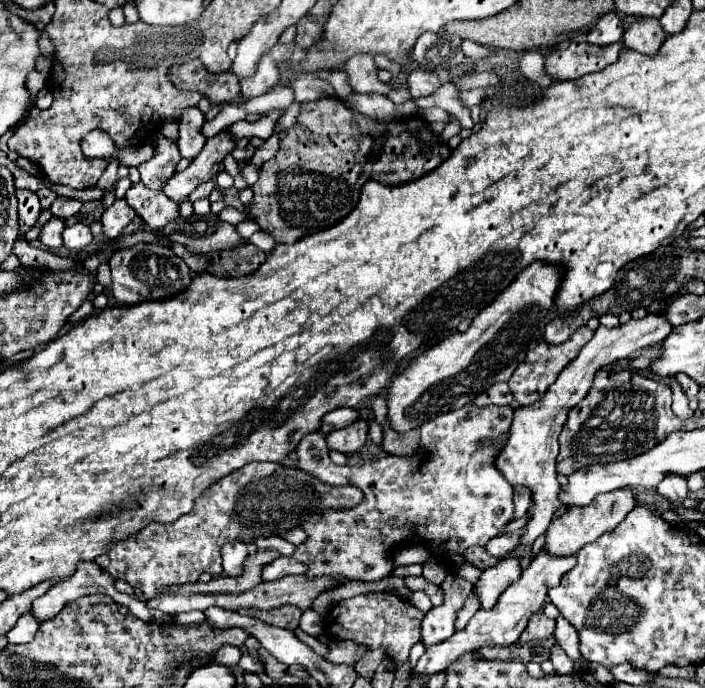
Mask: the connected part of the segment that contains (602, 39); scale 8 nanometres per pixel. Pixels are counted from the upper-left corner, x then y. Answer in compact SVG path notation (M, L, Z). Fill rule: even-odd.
M608 12L590 30L588 42L596 44L596 46L606 46L606 44L614 44L614 42L622 40L622 34L624 34L622 16L618 12Z

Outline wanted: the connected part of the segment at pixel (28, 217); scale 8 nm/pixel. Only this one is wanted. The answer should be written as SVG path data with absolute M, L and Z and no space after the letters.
M16 190L16 198L18 198L20 228L22 228L22 232L28 232L32 228L32 224L36 222L40 210L42 210L40 202L38 202L38 196L30 190Z

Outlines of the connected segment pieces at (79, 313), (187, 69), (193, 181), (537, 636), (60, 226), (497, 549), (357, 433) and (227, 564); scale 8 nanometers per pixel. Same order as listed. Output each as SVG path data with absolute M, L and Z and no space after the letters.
M86 300L72 316L70 316L70 322L72 324L76 324L76 322L80 322L80 320L84 320L86 316L90 316L92 312L96 312L96 308L94 308L94 304L92 304L92 300Z
M190 60L186 64L178 64L178 68L170 68L170 78L174 80L174 84L178 84L178 88L200 92L212 104L230 102L232 98L236 98L236 92L240 92L238 80L232 72L214 76L204 70L198 60Z
M220 132L214 138L208 138L202 152L196 156L196 160L184 170L176 172L164 188L164 194L176 202L182 202L188 198L190 192L194 192L202 182L212 180L218 174L218 168L228 152L234 150L234 140Z
M538 612L530 618L530 624L526 626L526 630L522 632L522 636L518 638L518 646L530 642L530 640L542 640L542 638L550 638L556 630L556 620L548 618L544 612Z
M52 218L40 232L40 242L48 248L58 248L62 246L62 230L64 230L64 220Z
M516 530L512 534L502 534L502 536L496 536L494 540L490 540L490 544L486 544L486 552L490 552L490 556L506 556L510 550L514 550L518 546L518 540L520 540L522 532Z
M360 418L342 430L328 432L326 444L330 450L338 450L342 454L354 454L366 444L366 438L368 438L368 422Z
M230 542L222 548L222 566L226 576L240 576L244 560L248 556L248 546L242 542Z

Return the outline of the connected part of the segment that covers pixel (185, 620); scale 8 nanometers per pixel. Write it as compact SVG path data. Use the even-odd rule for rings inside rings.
M190 612L190 614L180 614L176 616L176 622L178 624L184 624L184 626L192 626L192 624L202 624L206 618L204 618L204 612Z

